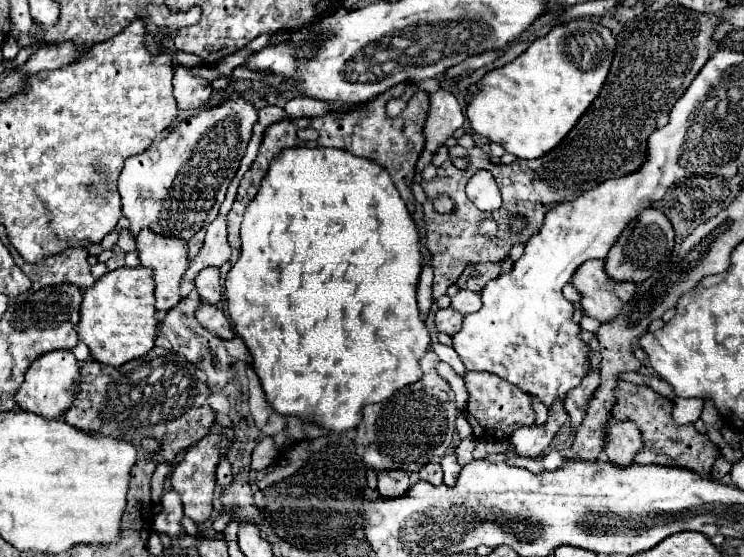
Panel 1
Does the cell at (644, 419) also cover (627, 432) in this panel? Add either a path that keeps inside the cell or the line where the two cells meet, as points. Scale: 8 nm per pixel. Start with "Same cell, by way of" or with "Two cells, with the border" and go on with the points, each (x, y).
Two cells, with the border (612, 416), (618, 422), (632, 421), (641, 432), (644, 450), (636, 456), (635, 463)

